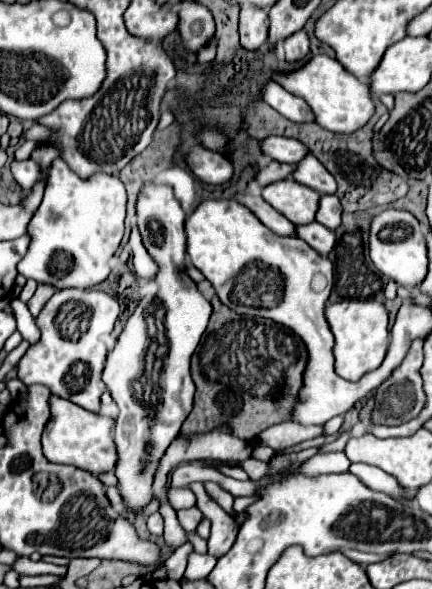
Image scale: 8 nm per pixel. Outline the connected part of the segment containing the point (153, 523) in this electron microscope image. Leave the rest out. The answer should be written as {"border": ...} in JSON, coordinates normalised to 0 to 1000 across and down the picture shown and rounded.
{"border":[[[368,869],[350,873],[350,876],[340,879],[340,896],[345,896],[345,903],[359,907],[359,910],[373,910],[373,907],[377,907],[380,885]]]}

